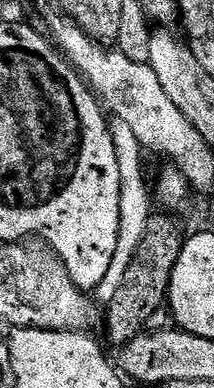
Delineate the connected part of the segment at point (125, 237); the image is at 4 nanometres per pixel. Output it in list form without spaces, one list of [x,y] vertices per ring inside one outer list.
[[[112,116],[109,121],[111,127],[111,138],[113,139],[113,147],[117,151],[117,167],[121,175],[121,219],[119,220],[119,238],[117,239],[117,251],[113,255],[113,263],[109,267],[109,271],[105,275],[105,279],[100,283],[98,292],[103,293],[103,297],[110,299],[115,288],[121,283],[121,279],[125,275],[125,271],[129,267],[129,263],[135,254],[135,248],[141,243],[143,232],[147,229],[149,213],[139,209],[147,201],[147,193],[149,197],[149,185],[143,182],[143,161],[145,150],[139,144],[137,135],[133,135],[133,130],[125,124],[125,119]]]

